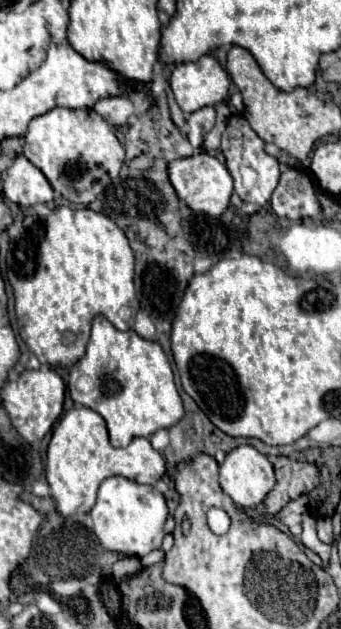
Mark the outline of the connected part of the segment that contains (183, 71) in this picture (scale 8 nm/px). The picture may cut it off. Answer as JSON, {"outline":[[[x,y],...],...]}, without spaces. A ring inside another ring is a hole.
{"outline":[[[212,54],[198,62],[184,62],[172,70],[170,86],[184,114],[192,114],[204,106],[214,106],[226,100],[230,78]]]}

